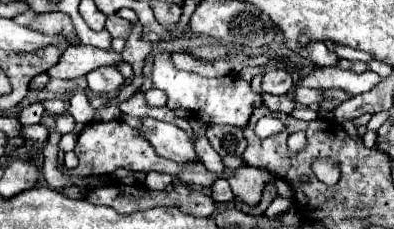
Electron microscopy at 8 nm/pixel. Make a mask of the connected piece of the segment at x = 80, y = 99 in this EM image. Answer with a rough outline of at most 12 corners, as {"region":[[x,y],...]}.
{"region":[[85,93],[71,97],[69,113],[79,123],[89,123],[95,109]]}

